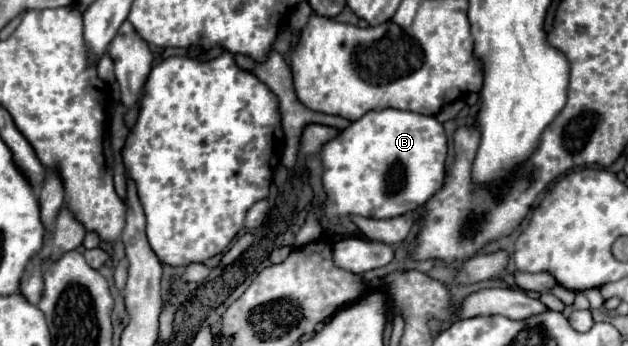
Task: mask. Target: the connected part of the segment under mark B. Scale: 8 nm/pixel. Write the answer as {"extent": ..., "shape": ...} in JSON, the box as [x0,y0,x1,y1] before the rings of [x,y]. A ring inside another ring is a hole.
{"extent":[322,109,448,221],"shape":[[[400,109],[370,111],[358,121],[352,121],[348,129],[344,129],[336,139],[328,141],[322,147],[324,161],[322,181],[328,195],[322,209],[330,217],[330,221],[338,221],[340,217],[348,215],[388,219],[414,211],[422,207],[442,187],[446,153],[448,153],[446,133],[434,117]]]}

